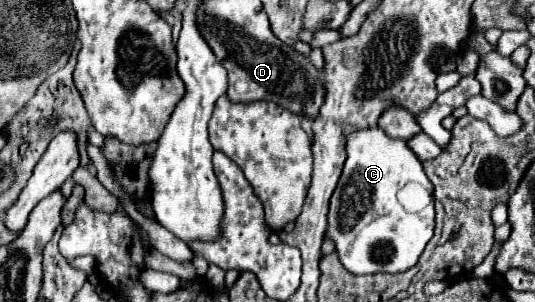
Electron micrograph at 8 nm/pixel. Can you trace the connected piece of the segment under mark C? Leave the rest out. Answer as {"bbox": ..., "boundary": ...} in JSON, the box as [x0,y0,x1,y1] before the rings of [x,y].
{"bbox":[327,128,435,274],"boundary":[[[379,128],[347,138],[347,162],[331,196],[327,232],[341,264],[353,274],[405,272],[423,254],[435,228],[433,184],[405,140],[393,140]]]}

